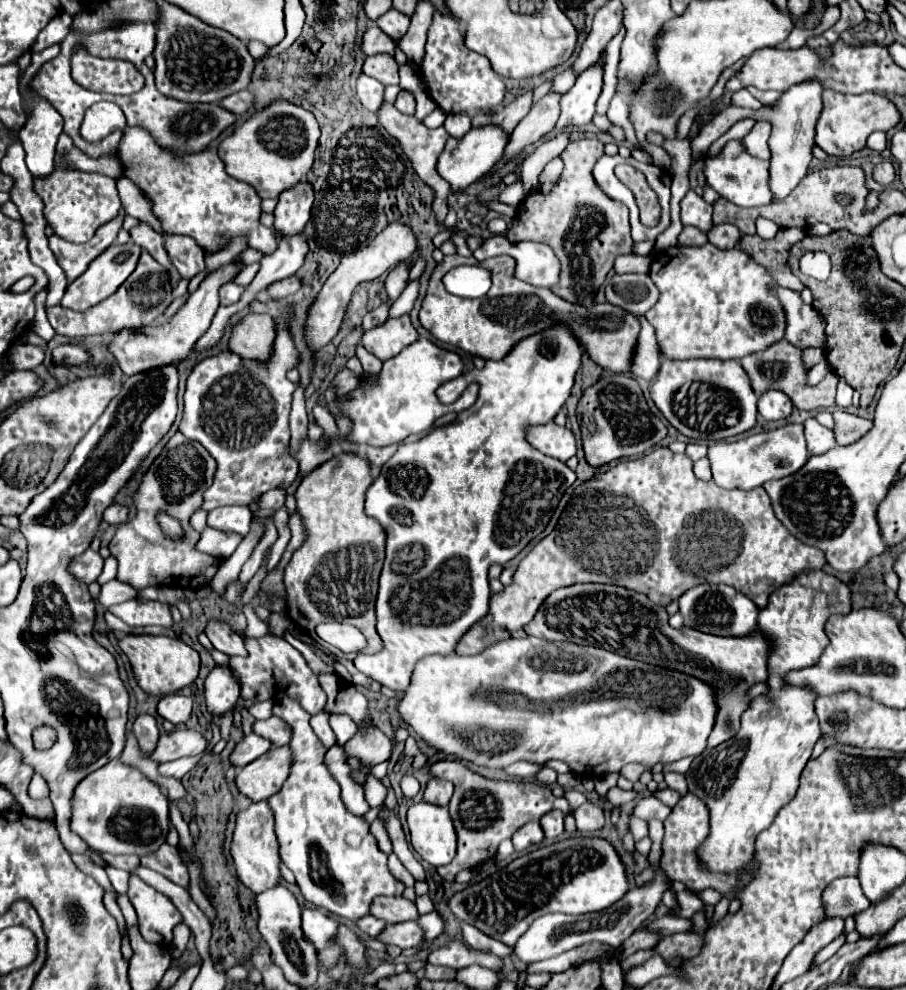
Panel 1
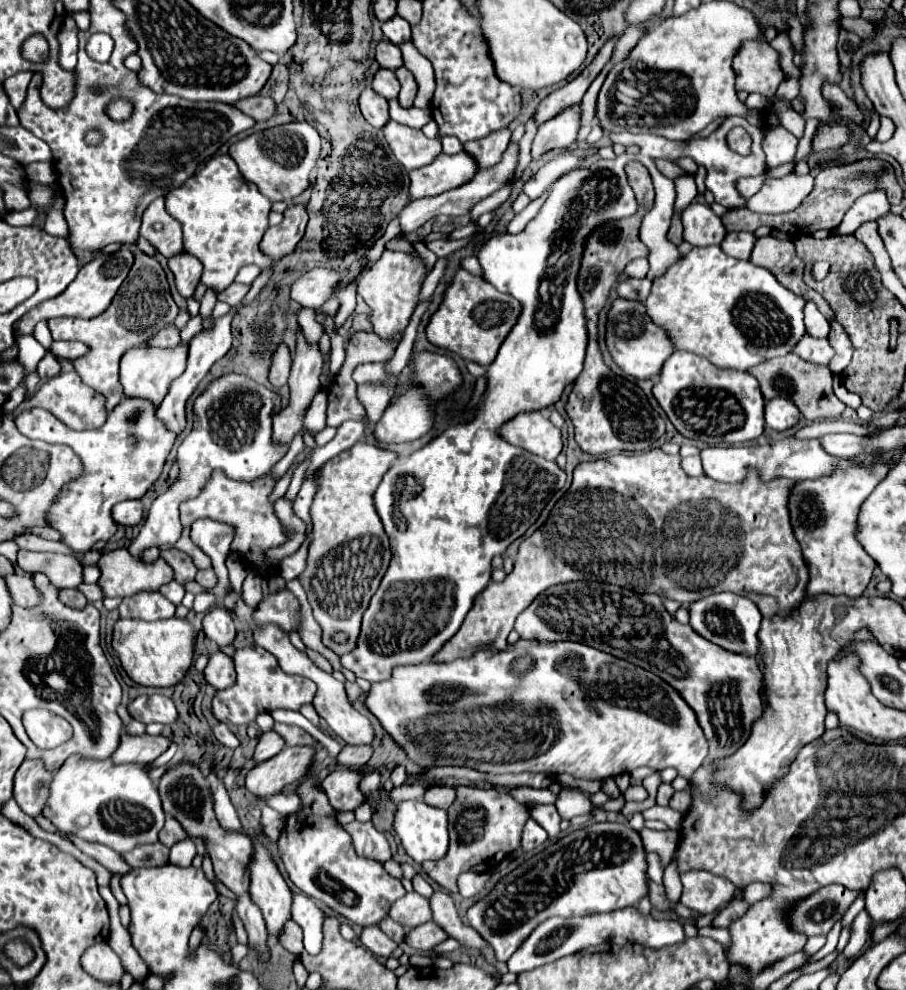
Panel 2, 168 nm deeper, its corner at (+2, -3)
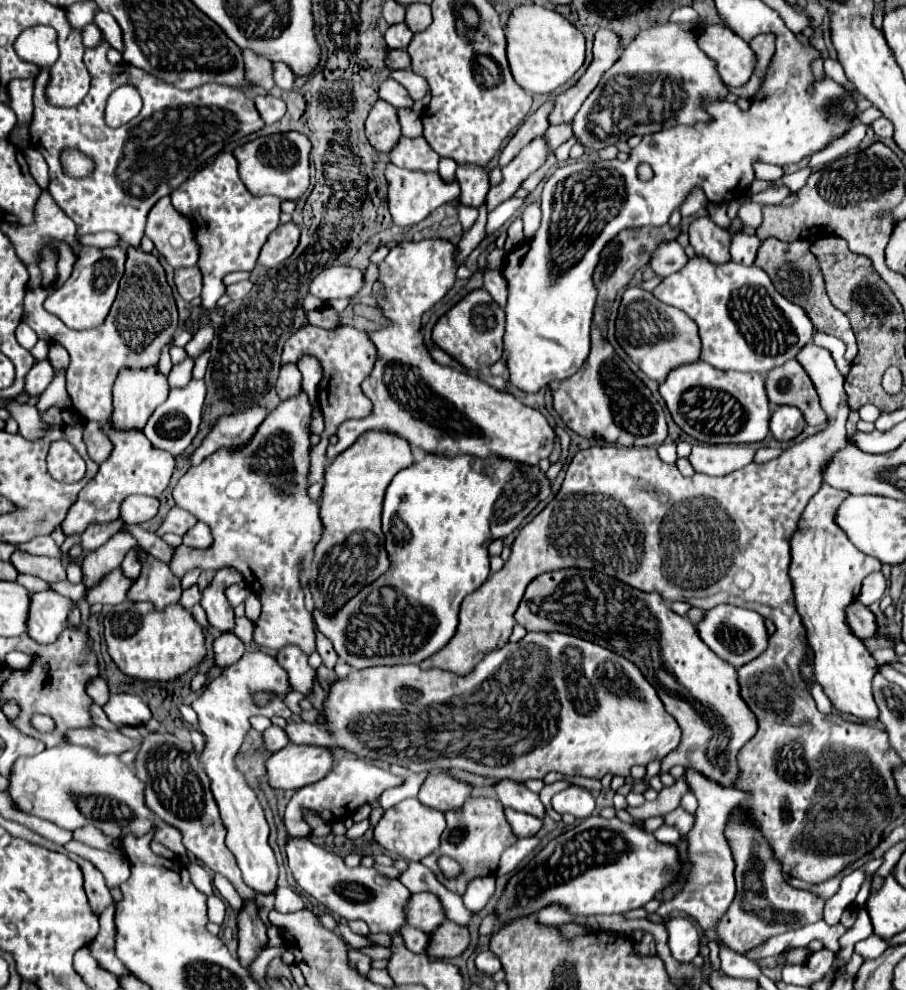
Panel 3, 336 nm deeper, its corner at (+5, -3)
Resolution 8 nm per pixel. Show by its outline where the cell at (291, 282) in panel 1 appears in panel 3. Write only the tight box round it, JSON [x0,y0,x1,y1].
[309,265,363,301]

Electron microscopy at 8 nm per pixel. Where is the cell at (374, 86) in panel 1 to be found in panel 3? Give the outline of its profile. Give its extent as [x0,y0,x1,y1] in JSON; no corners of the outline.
[365,99,401,153]

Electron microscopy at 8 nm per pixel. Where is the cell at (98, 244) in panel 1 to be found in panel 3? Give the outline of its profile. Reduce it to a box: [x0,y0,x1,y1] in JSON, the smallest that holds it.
[15,25,265,247]

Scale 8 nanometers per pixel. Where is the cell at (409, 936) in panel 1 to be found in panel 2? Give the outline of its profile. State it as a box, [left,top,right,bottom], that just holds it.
[406,921,448,951]

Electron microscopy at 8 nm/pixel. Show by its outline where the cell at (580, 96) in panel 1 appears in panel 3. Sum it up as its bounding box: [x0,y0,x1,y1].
[487,137,553,211]

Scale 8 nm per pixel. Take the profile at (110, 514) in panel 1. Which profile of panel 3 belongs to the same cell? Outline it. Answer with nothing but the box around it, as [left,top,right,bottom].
[121,495,159,523]

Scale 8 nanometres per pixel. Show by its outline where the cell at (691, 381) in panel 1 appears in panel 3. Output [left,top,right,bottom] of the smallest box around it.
[659,361,771,443]

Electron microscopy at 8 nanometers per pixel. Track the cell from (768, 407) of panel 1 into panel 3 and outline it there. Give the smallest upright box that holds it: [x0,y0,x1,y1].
[769,405,805,441]

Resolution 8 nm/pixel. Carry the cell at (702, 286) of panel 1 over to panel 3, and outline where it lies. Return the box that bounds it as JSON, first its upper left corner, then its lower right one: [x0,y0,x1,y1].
[653,255,813,373]

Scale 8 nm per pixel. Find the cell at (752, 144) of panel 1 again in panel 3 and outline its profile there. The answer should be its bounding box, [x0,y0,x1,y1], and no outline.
[753,161,785,181]

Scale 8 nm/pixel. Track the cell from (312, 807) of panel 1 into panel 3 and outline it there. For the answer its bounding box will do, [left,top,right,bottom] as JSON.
[285,837,411,933]

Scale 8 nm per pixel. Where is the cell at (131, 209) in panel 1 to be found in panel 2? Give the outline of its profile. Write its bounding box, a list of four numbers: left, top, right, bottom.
[140,197,184,259]

